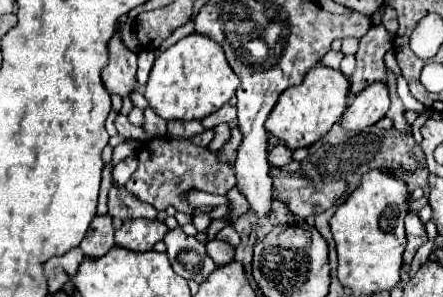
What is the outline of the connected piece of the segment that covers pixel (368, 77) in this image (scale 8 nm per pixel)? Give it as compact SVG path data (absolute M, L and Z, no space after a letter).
M371 24L369 32L361 38L359 50L355 54L357 66L351 80L351 96L357 94L357 90L363 90L371 82L385 82L385 62L383 56L387 50L393 48L393 36L381 26Z

